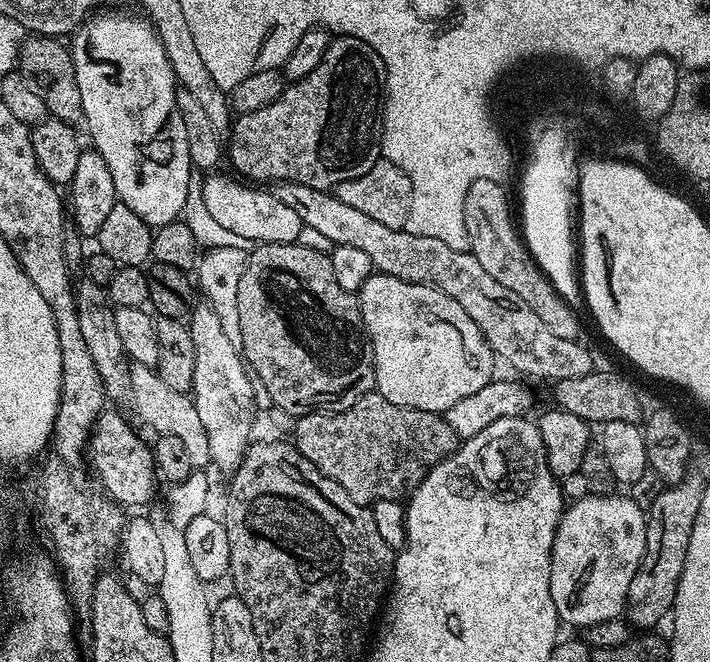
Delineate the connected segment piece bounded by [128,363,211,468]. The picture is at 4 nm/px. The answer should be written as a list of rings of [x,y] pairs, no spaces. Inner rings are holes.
[[[133,363],[129,367],[128,373],[132,387],[130,404],[136,407],[141,422],[149,424],[154,430],[153,433],[161,436],[173,435],[180,439],[183,448],[189,453],[190,462],[194,468],[207,467],[211,463],[210,442],[206,438],[206,429],[198,418],[198,410],[194,406],[191,395],[187,392],[170,390],[170,386],[166,386],[166,382],[162,382],[160,373],[145,364]]]

